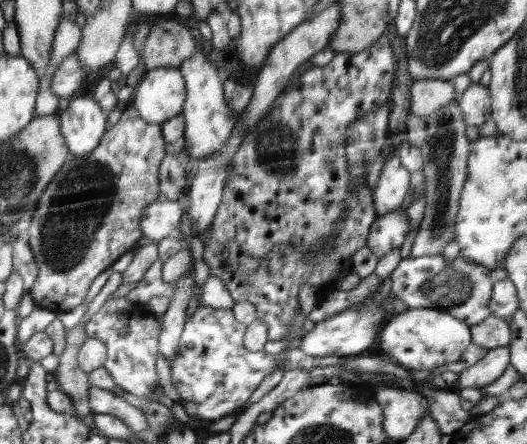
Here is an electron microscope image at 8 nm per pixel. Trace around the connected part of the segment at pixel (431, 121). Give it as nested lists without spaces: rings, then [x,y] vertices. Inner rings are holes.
[[[453,98],[447,105],[434,111],[426,120],[427,138],[421,145],[422,171],[425,176],[425,215],[411,248],[411,256],[443,255],[443,247],[454,241],[454,225],[459,211],[461,190],[467,180],[469,141],[465,136],[464,115]]]

